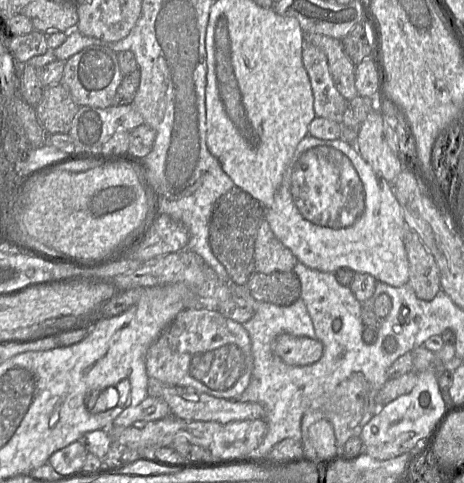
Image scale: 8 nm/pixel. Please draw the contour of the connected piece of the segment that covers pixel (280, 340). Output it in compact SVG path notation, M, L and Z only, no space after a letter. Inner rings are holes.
M281 334L273 341L273 351L288 365L306 366L321 358L323 346L318 339Z

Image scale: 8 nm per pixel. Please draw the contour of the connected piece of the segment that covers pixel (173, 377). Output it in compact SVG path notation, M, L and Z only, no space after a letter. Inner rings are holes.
M186 309L180 312L149 347L145 362L150 379L157 379L167 385L194 388L227 400L235 400L244 392L253 372L251 340L242 324L206 309Z

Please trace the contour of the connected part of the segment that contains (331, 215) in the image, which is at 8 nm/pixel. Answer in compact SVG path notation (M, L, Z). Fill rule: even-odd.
M307 134L299 142L284 170L282 181L274 195L273 204L270 208L265 209L265 220L268 222L275 237L292 252L297 262L311 269L328 273L334 273L341 268L349 269L355 273L371 275L377 282L385 283L392 287L401 287L408 282L409 263L404 247L406 224L391 185L373 171L371 166L361 157L357 149L341 139L322 140Z

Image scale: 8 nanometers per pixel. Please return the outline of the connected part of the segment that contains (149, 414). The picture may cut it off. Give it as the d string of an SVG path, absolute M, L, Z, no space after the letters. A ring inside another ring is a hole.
M148 396L140 404L126 408L114 420L114 427L128 427L139 421L158 421L171 416L168 404L161 398Z

